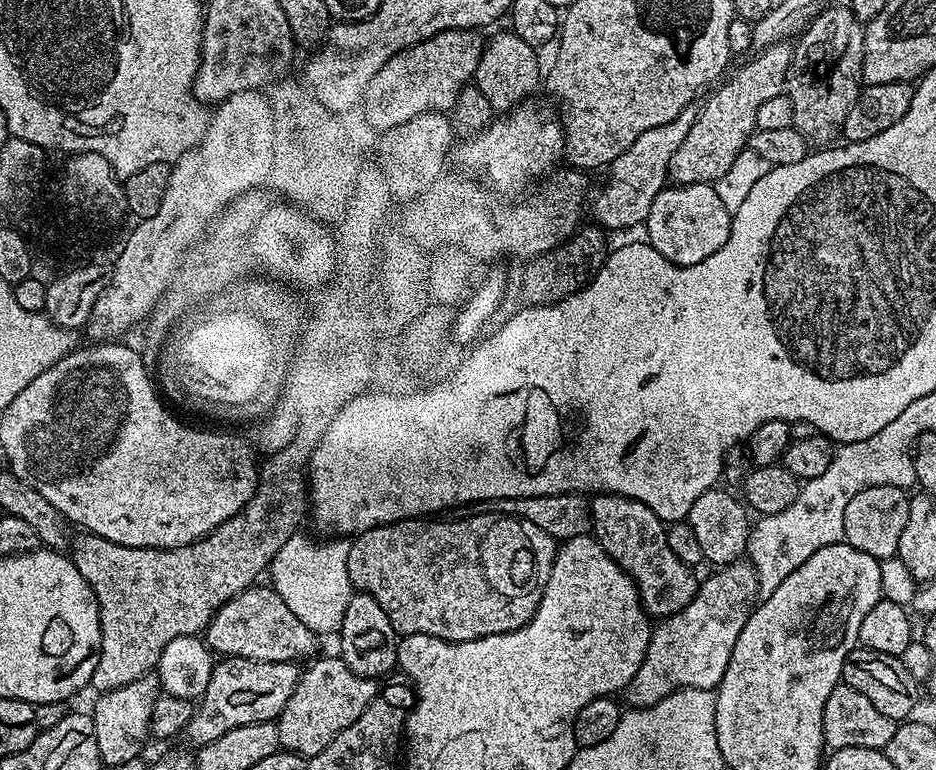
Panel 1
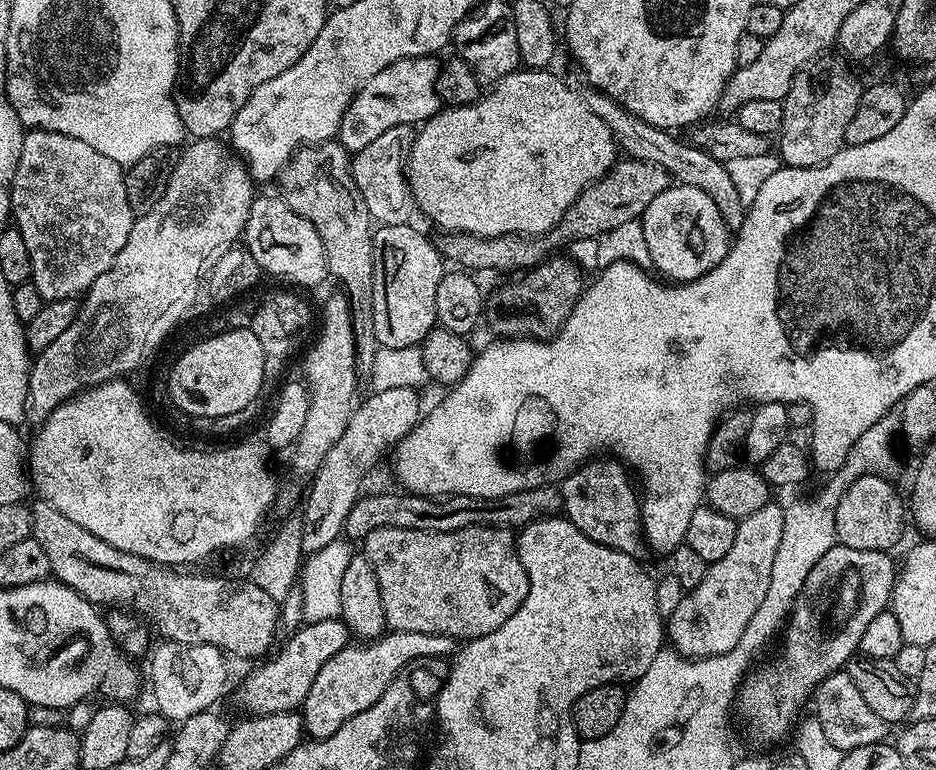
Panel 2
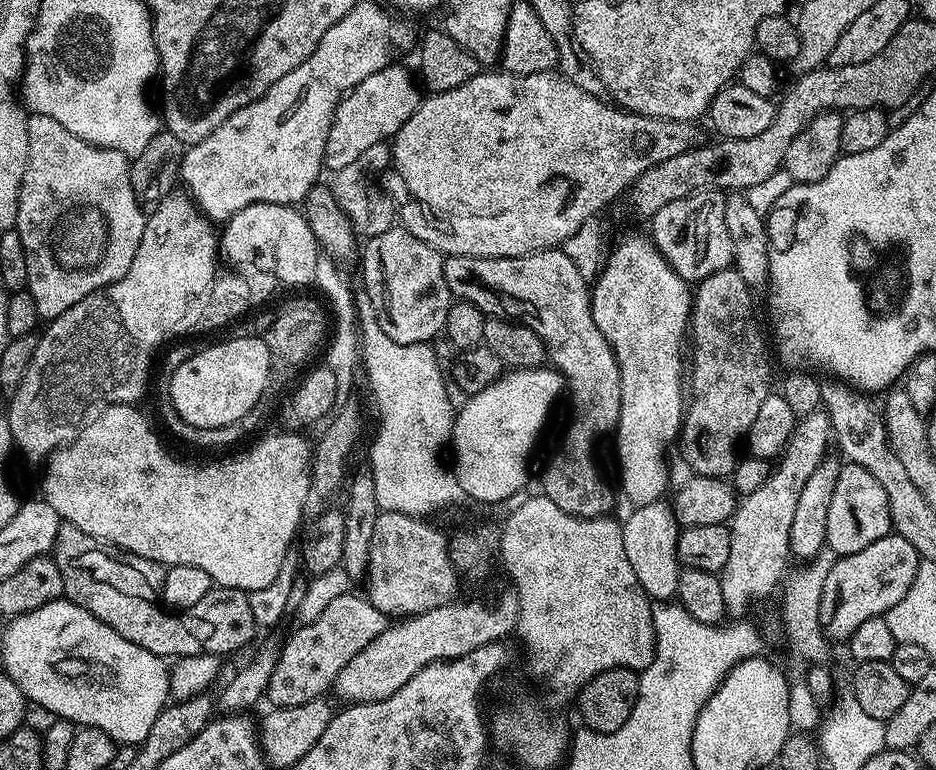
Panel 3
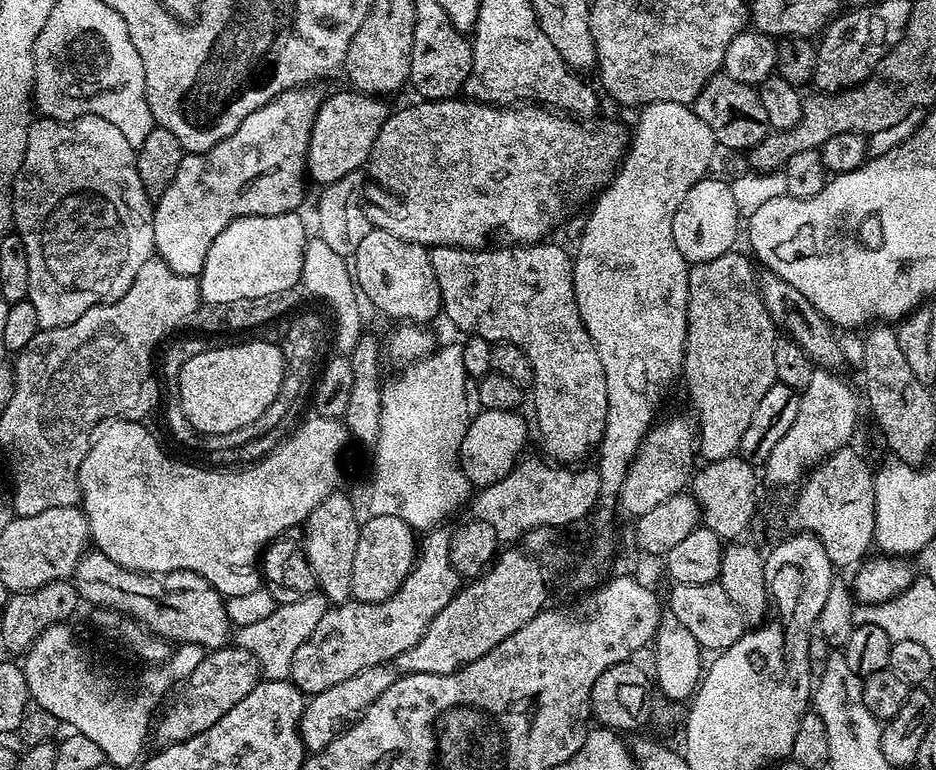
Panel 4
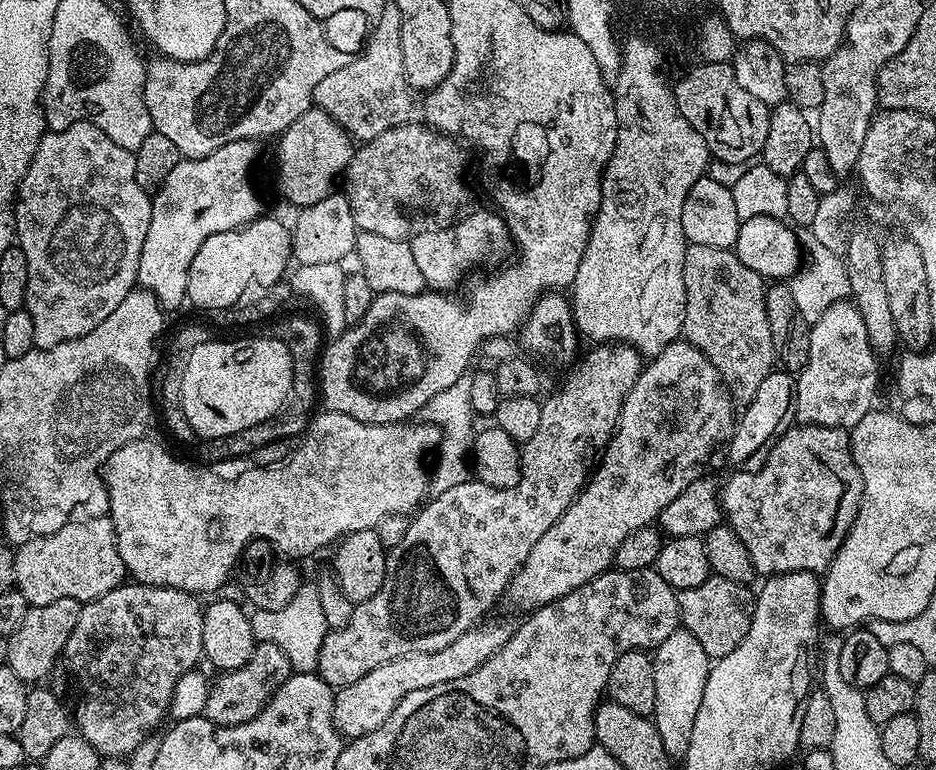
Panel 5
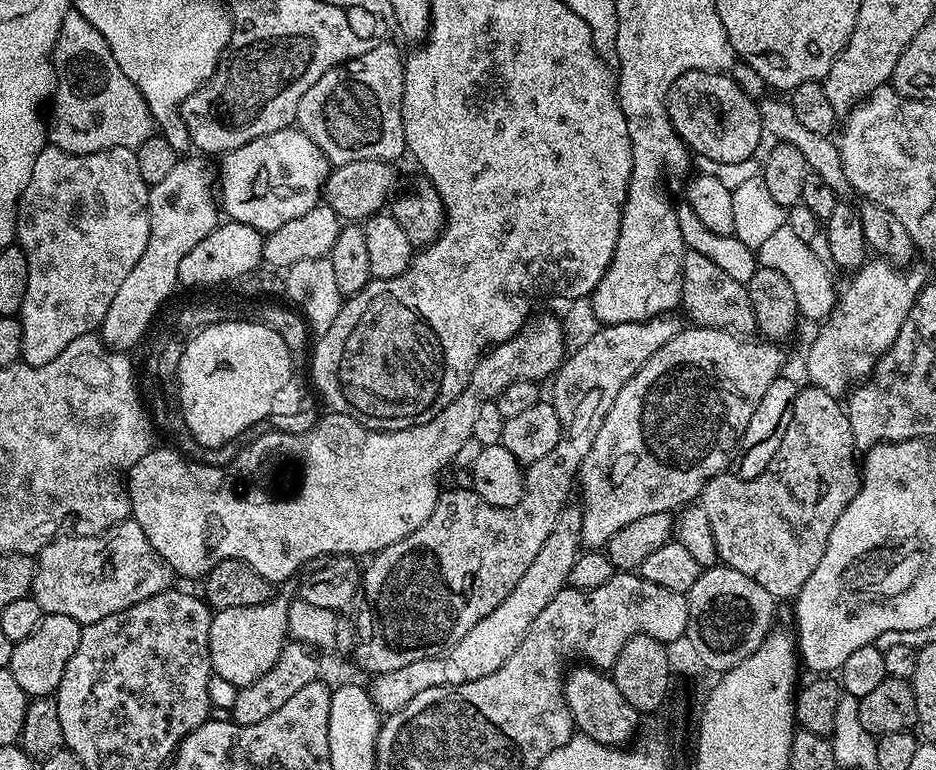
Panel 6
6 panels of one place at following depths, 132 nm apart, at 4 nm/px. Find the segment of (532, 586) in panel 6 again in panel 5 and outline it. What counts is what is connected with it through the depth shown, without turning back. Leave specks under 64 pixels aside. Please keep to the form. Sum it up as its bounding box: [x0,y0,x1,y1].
[338,622,514,738]

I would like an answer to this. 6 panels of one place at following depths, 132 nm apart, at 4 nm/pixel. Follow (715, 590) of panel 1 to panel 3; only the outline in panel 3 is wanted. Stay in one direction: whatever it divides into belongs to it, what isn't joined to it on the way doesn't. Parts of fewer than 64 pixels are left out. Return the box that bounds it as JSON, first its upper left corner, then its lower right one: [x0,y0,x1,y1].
[718,410,833,618]

